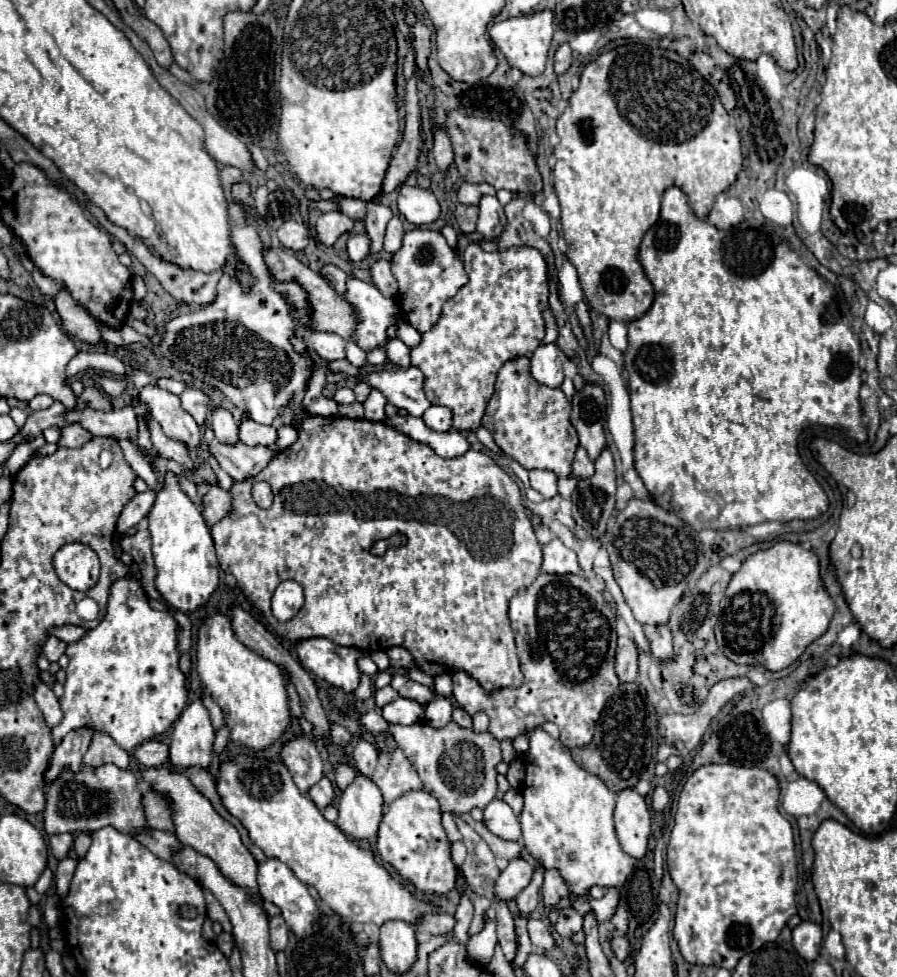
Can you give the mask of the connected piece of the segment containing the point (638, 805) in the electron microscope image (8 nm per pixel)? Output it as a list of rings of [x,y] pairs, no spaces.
[[[624,788],[618,792],[614,824],[622,850],[634,858],[644,858],[650,836],[650,814],[644,798],[636,790]]]

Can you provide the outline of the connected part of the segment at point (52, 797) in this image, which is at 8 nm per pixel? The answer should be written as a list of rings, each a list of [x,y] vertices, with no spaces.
[[[112,764],[96,770],[82,768],[78,774],[64,770],[60,778],[49,786],[45,799],[44,829],[48,836],[65,832],[96,832],[106,826],[112,826],[120,832],[146,828],[140,806],[140,790],[134,774]]]

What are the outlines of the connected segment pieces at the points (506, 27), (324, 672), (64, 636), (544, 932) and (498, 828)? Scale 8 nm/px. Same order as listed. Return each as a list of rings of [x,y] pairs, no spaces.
[[[538,10],[528,16],[508,18],[504,22],[496,22],[490,28],[490,38],[492,38],[494,46],[506,56],[510,66],[520,68],[528,76],[538,76],[544,72],[544,62],[546,62],[548,48],[552,42],[552,32],[554,32],[552,20],[554,20],[552,10]]]
[[[324,638],[298,640],[292,648],[300,664],[318,678],[342,688],[344,692],[354,692],[358,688],[360,672],[356,660],[362,656],[360,650],[338,646]]]
[[[64,626],[64,628],[52,628],[50,630],[50,634],[54,634],[60,640],[64,640],[66,644],[80,640],[80,636],[84,636],[84,632],[88,632],[88,630],[82,628],[82,626]]]
[[[530,920],[530,940],[540,950],[552,950],[554,946],[554,938],[544,920]]]
[[[496,798],[484,808],[484,824],[494,836],[504,838],[504,840],[520,840],[522,836],[516,814],[500,798]]]

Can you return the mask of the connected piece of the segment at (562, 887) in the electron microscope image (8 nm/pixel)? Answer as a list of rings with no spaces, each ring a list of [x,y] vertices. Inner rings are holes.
[[[546,870],[544,884],[542,884],[542,898],[544,898],[546,914],[550,914],[556,908],[556,904],[566,896],[570,896],[570,892],[568,892],[566,882],[558,874],[558,870]]]

